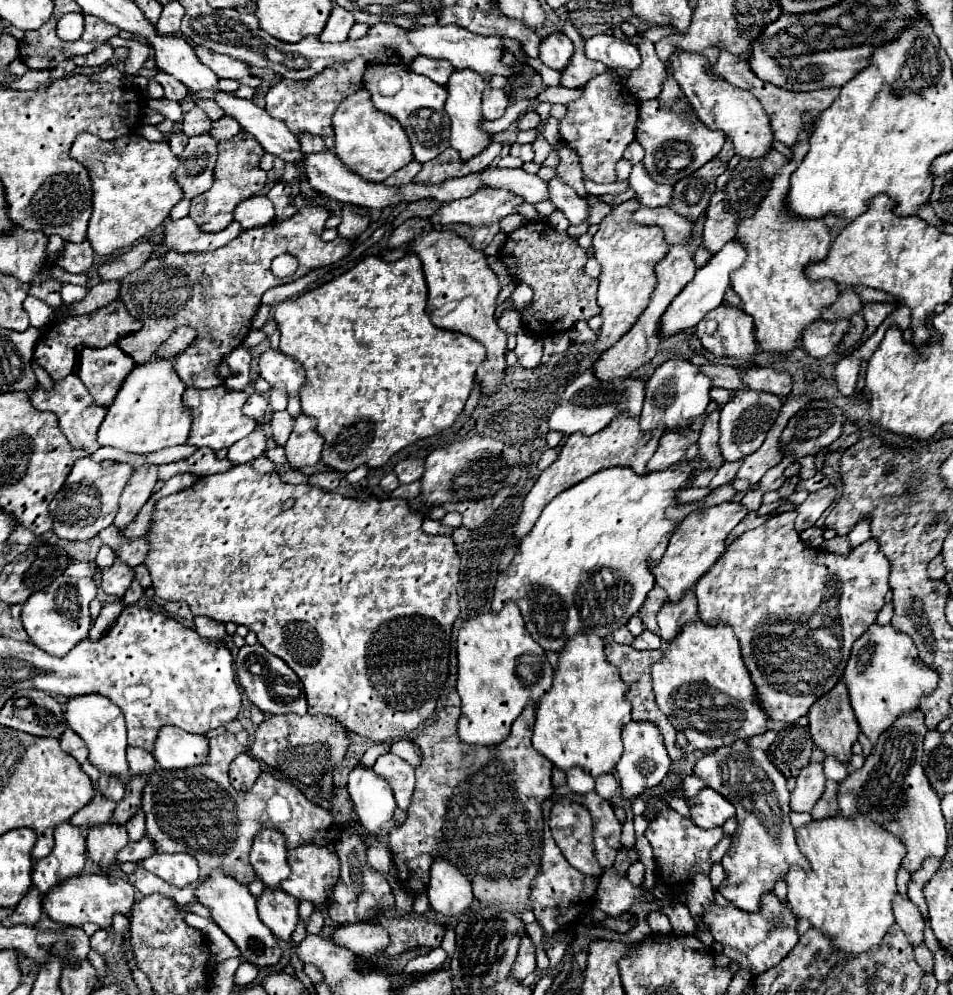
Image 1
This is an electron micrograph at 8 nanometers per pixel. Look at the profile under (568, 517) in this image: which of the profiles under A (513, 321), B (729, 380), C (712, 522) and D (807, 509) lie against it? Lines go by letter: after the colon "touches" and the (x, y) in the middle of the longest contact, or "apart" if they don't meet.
A: apart
B: apart
C: touches (662, 555)
D: apart

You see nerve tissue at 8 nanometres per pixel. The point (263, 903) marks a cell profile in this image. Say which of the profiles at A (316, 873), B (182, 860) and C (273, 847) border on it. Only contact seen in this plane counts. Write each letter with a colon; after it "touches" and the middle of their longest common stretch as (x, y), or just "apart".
A: touches (289, 894)
B: apart
C: touches (271, 888)

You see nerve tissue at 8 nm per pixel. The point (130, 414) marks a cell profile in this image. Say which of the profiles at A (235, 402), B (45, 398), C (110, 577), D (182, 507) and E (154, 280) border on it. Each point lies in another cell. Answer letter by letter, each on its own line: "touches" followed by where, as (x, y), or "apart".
A: touches (189, 414)
B: touches (100, 426)
C: apart
D: apart
E: touches (176, 353)

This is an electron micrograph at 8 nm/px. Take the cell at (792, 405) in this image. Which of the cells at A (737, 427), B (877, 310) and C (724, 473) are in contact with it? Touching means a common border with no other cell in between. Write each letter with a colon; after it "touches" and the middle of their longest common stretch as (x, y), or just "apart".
A: touches (767, 432)
B: apart
C: touches (738, 469)

